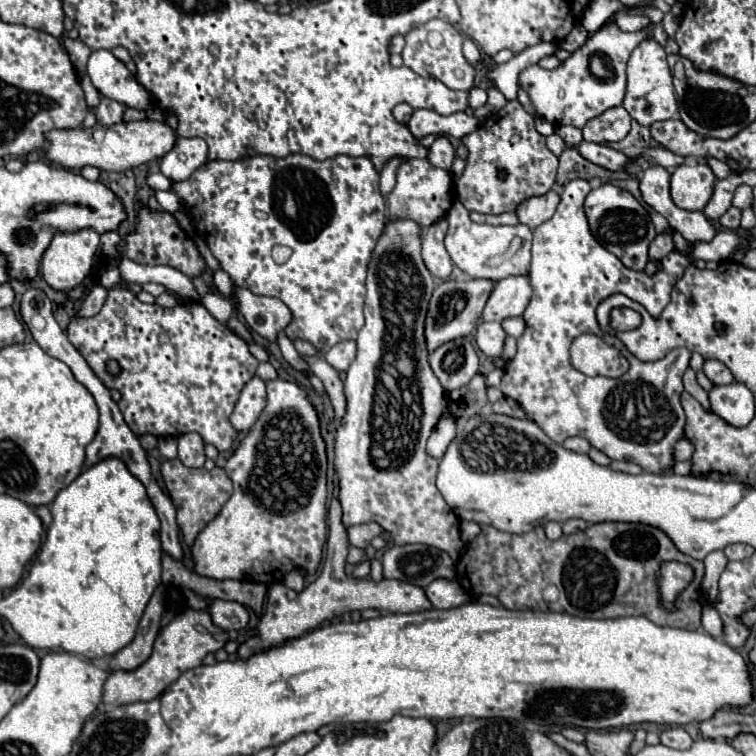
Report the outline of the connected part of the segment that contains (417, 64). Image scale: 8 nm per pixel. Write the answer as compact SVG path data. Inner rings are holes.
M431 19L415 29L411 29L405 35L405 49L401 53L405 65L415 71L421 77L431 77L437 79L441 83L445 83L449 89L461 89L461 91L469 91L473 87L473 77L475 77L475 69L467 63L467 59L461 53L461 45L463 45L463 37L461 33L441 21L441 19Z

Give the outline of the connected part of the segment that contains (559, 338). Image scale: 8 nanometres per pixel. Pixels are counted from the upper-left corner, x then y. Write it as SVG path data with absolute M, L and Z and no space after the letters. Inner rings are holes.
M575 179L575 181L567 183L563 187L561 203L559 203L555 215L533 231L533 259L531 259L531 271L529 271L533 297L531 297L529 307L523 313L527 331L517 339L517 355L505 367L501 391L505 393L505 397L515 399L523 407L527 417L531 421L539 423L539 427L543 427L543 431L547 431L547 435L551 435L551 439L555 439L555 443L563 443L567 437L579 435L579 437L585 437L595 449L603 451L613 461L627 459L627 461L641 465L643 471L647 471L647 473L661 475L661 473L667 473L673 469L675 443L679 439L683 439L683 433L685 433L685 411L681 405L681 393L683 393L683 373L689 367L691 351L685 347L677 347L659 361L639 361L617 337L607 335L599 329L599 323L595 319L595 307L603 299L607 299L615 293L623 293L629 299L635 299L637 303L641 303L653 317L659 317L661 311L665 309L665 305L669 303L669 293L671 293L673 283L679 279L679 275L683 275L687 265L691 265L697 259L705 259L705 261L729 259L729 255L745 243L745 235L741 235L737 231L721 231L715 235L715 239L711 243L695 243L691 255L681 255L677 251L671 251L661 261L663 269L657 271L653 277L647 277L641 271L631 271L631 269L623 267L623 263L613 253L609 253L605 247L601 247L595 241L595 237L589 231L589 223L587 223L587 217L583 211L583 201L589 191L591 191L591 187L585 179ZM587 331L595 331L597 335L603 337L605 342L611 343L627 357L627 361L631 363L631 369L621 379L601 376L585 377L583 373L579 373L577 369L573 369L569 365L571 341ZM635 381L645 381L647 387L619 387L619 383L635 383ZM633 409L635 409L635 419L629 419L629 411L633 411Z

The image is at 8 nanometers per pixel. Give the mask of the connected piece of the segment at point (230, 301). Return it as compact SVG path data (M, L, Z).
M207 293L207 295L201 299L201 303L203 303L203 307L205 307L219 323L227 323L236 308L236 301L232 295L225 298L219 297L219 295L213 295L213 293Z

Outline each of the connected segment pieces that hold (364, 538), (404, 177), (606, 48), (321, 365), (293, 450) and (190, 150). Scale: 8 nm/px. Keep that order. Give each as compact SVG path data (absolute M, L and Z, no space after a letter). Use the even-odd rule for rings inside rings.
M365 523L365 525L353 525L347 529L349 533L349 543L353 547L359 547L359 549L365 549L373 537L377 537L381 533L381 527L377 523Z
M405 159L397 169L397 185L389 195L389 221L415 221L421 229L431 227L447 215L455 199L453 177L449 171L431 165L427 159Z
M613 21L607 23L605 27L601 27L597 33L593 33L585 45L581 45L567 61L563 61L563 65L559 65L553 71L541 69L539 65L531 65L523 71L523 75L519 75L519 85L521 89L525 89L525 93L529 95L533 109L539 117L545 117L549 123L553 125L573 125L573 127L583 127L589 119L599 117L603 111L611 109L611 107L619 107L623 103L625 97L625 67L627 61L633 53L633 49L647 37L647 33L651 33L653 27L647 27L643 31L637 33L625 33L621 31Z
M305 357L305 361L309 363L311 371L323 381L325 391L331 399L331 405L335 409L335 419L343 419L345 411L347 411L347 399L345 399L345 385L341 381L339 371L335 371L325 359L321 357Z
M273 379L267 383L267 407L251 427L249 435L237 445L225 465L227 477L233 481L233 495L221 513L197 535L191 555L195 573L217 581L239 579L257 583L279 583L291 571L313 575L321 563L323 545L327 541L327 455L319 433L319 419L311 407L307 393L291 381Z
M179 137L175 147L161 159L161 173L171 183L187 181L207 161L207 143L199 137Z

